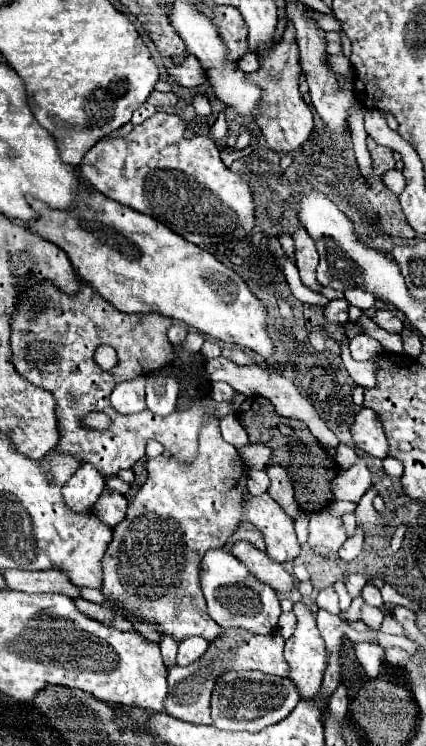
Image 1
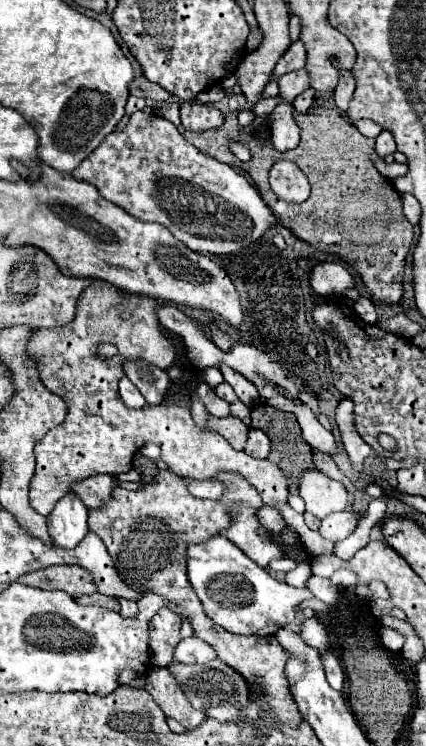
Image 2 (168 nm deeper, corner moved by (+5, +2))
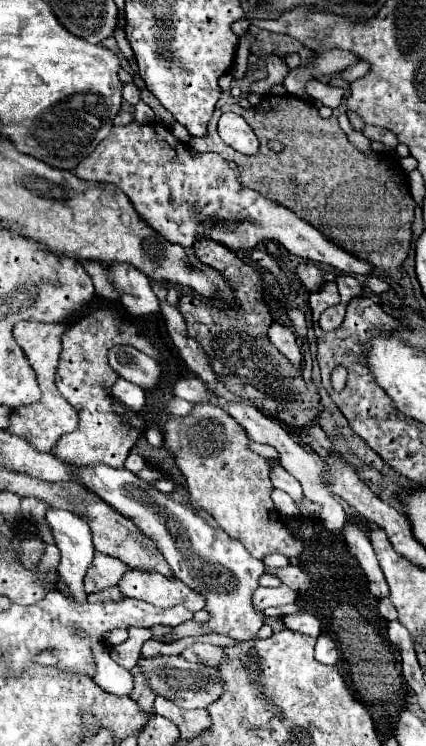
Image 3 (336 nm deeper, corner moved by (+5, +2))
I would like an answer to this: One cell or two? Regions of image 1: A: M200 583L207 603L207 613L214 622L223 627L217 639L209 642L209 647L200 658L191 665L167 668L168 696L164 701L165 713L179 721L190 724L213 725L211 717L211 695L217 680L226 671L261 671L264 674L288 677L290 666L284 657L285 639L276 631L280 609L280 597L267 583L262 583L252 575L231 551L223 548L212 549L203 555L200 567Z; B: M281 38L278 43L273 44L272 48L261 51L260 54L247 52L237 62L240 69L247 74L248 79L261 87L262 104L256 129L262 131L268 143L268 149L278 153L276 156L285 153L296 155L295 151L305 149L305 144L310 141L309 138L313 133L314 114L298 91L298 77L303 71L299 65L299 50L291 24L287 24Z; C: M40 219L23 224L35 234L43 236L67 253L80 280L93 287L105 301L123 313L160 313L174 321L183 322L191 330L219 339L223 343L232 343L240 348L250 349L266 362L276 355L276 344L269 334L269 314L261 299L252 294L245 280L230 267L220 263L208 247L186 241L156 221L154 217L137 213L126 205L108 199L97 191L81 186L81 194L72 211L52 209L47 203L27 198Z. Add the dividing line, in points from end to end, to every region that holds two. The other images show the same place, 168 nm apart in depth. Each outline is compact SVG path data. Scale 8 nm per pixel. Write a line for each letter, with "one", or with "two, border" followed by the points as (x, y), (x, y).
A: two, border (223, 629), (241, 627), (260, 634), (275, 632)
B: two, border (258, 54), (259, 68), (247, 74)
C: one

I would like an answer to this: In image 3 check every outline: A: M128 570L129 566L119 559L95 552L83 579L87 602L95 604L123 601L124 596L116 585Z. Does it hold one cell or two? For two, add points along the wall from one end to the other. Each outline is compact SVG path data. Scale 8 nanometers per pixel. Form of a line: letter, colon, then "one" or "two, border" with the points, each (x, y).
A: two, border (115, 586), (91, 592), (88, 595)

